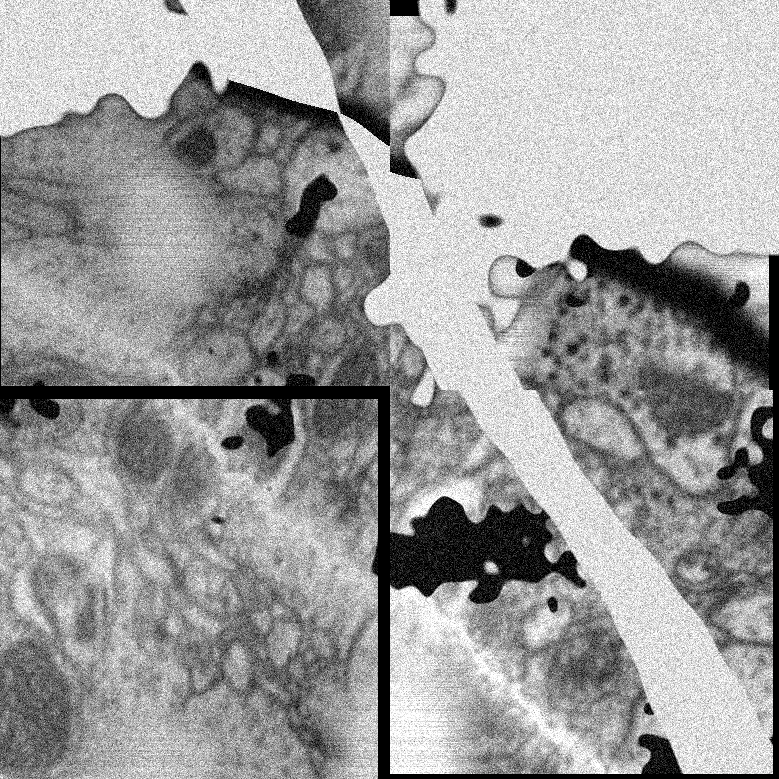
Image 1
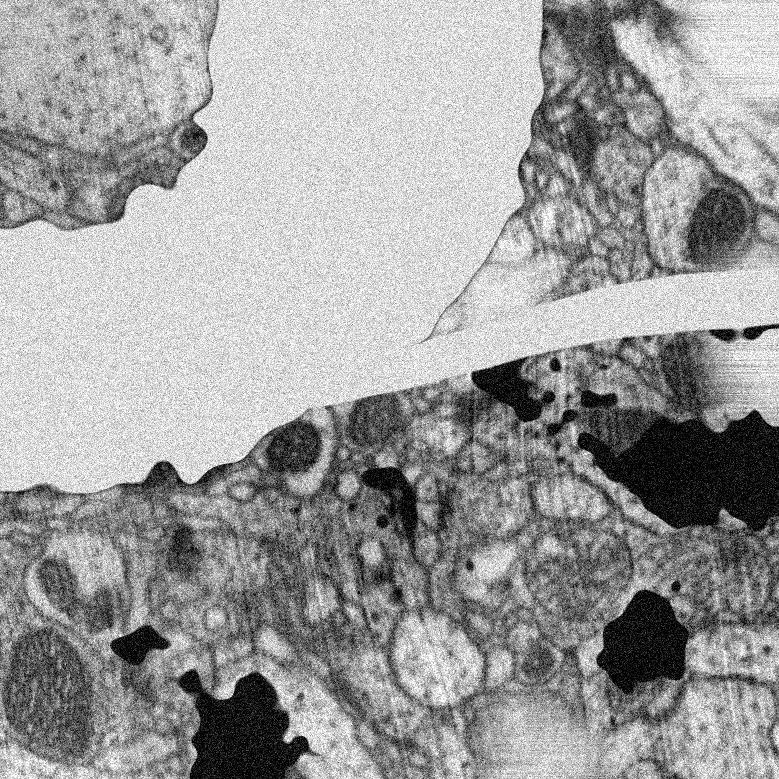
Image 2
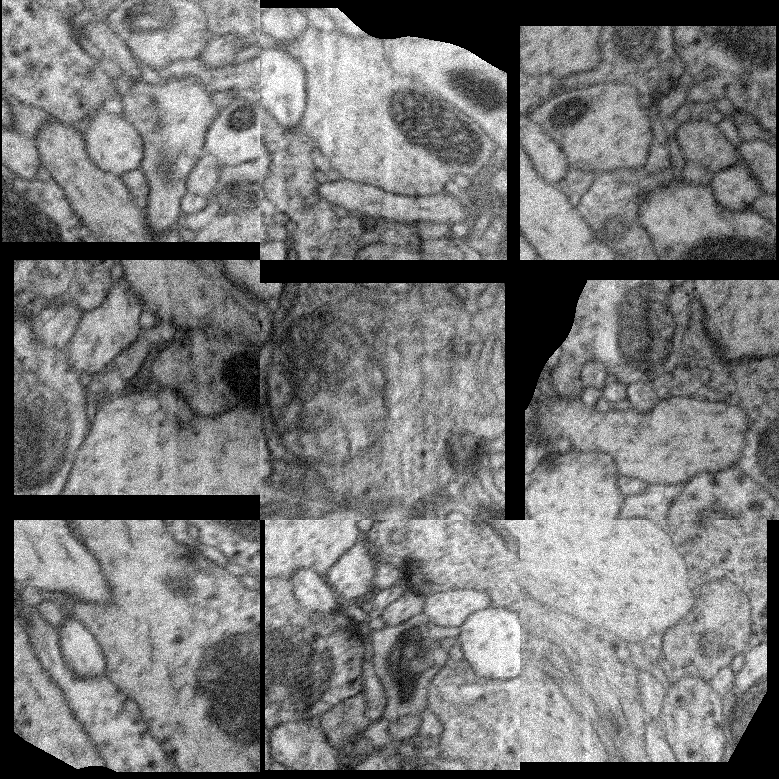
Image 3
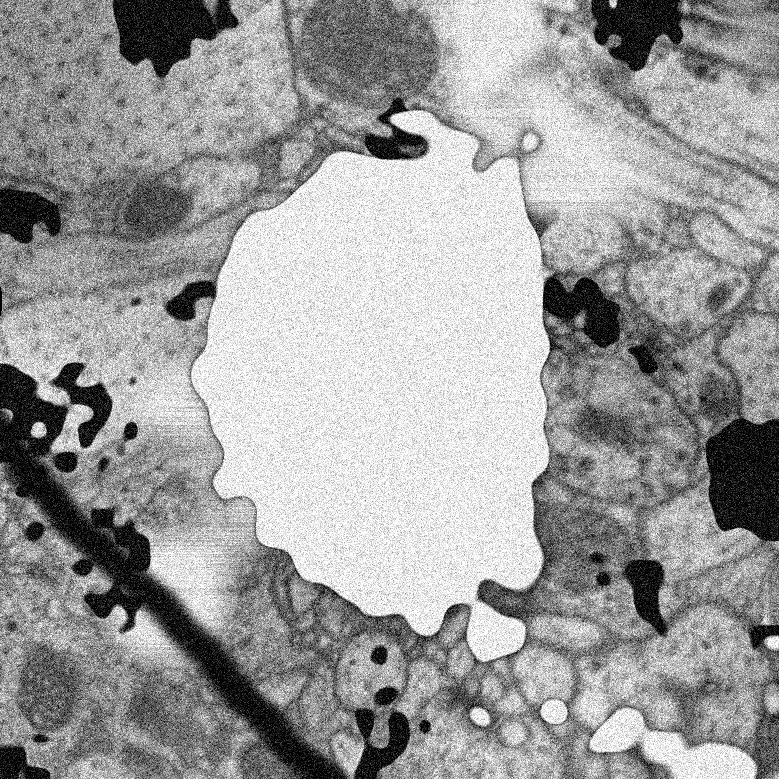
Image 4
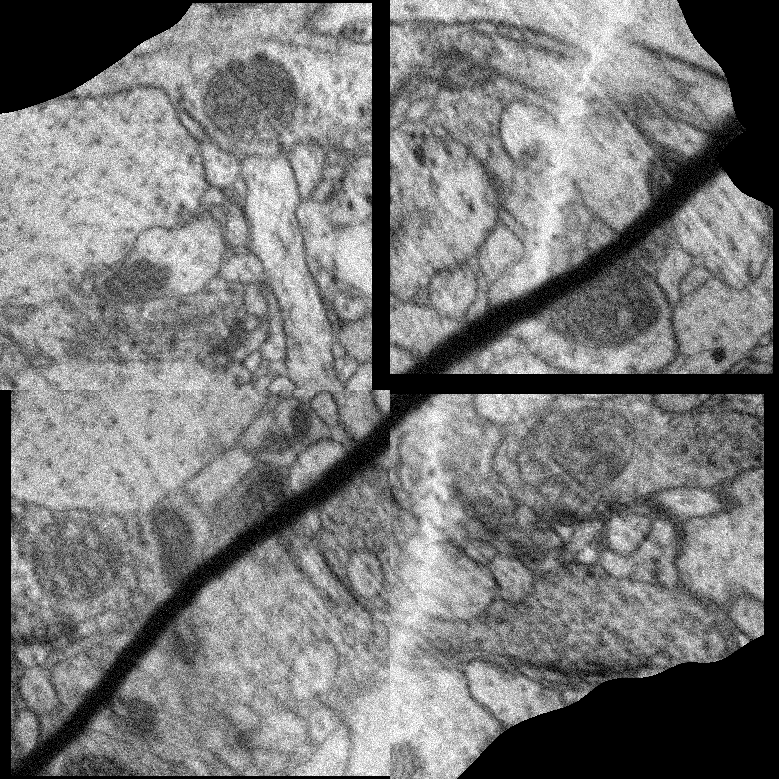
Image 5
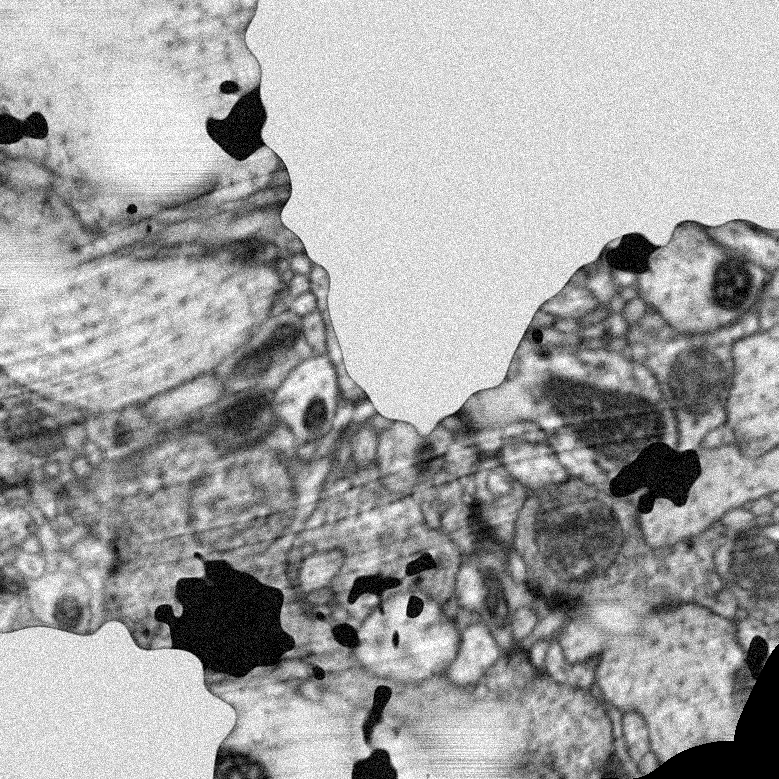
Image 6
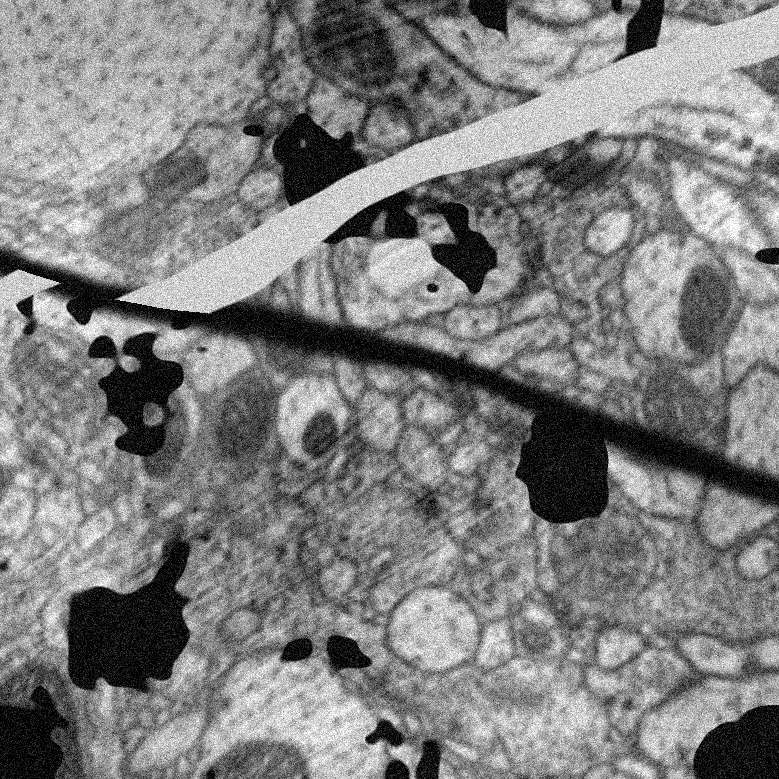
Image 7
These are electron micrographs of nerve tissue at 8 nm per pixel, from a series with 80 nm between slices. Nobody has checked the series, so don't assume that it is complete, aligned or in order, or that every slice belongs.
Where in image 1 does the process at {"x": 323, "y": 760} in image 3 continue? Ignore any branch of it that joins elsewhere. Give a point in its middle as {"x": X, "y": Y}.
{"x": 596, "y": 423}

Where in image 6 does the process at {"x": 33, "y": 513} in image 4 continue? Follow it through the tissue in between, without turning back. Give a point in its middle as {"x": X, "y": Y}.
{"x": 14, "y": 526}

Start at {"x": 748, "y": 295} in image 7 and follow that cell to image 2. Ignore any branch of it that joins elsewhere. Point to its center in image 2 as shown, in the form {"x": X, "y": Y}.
{"x": 771, "y": 229}

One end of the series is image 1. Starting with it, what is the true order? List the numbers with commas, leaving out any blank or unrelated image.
1, 2, 7, 5, 6, 3, 4

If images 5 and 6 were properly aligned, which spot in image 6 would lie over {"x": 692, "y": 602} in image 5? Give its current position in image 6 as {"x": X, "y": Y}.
{"x": 595, "y": 714}

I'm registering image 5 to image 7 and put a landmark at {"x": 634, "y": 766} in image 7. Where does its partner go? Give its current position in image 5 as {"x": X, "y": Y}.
{"x": 696, "y": 626}

